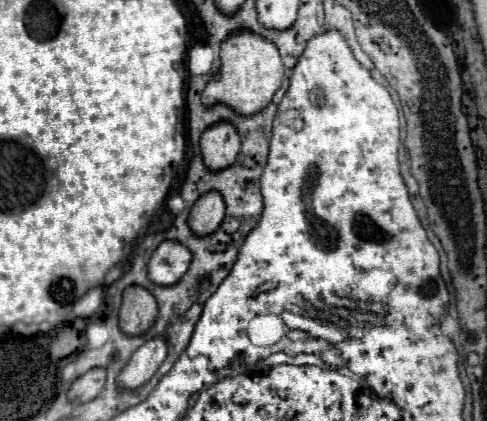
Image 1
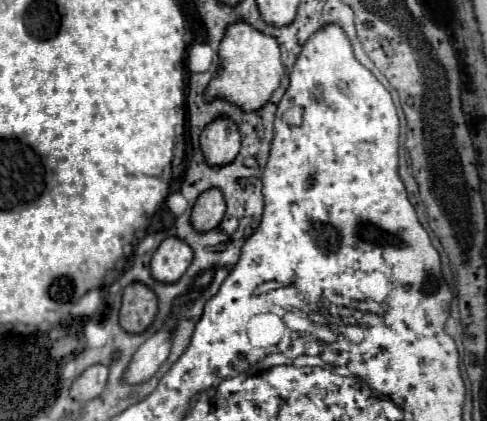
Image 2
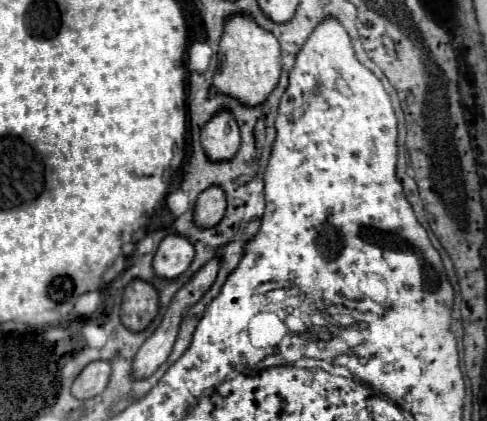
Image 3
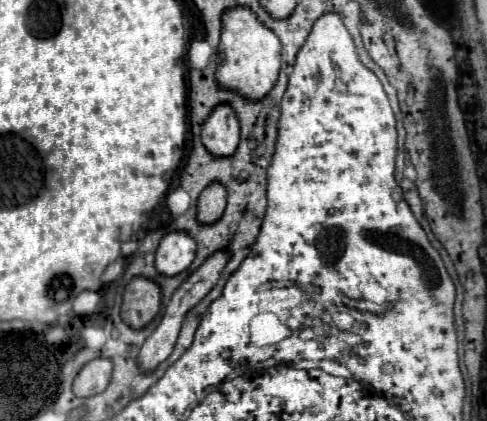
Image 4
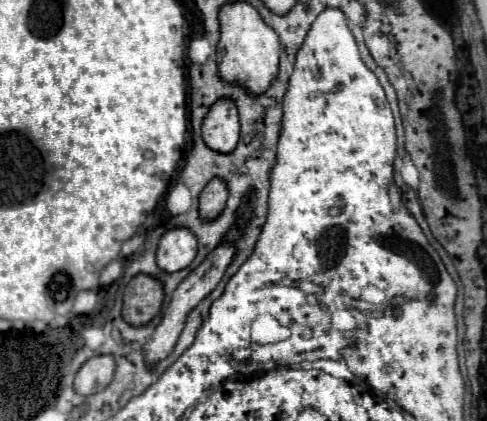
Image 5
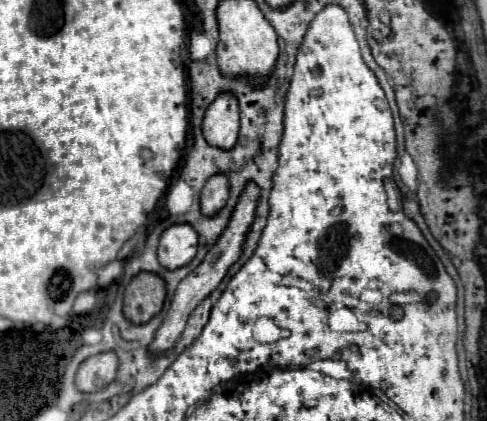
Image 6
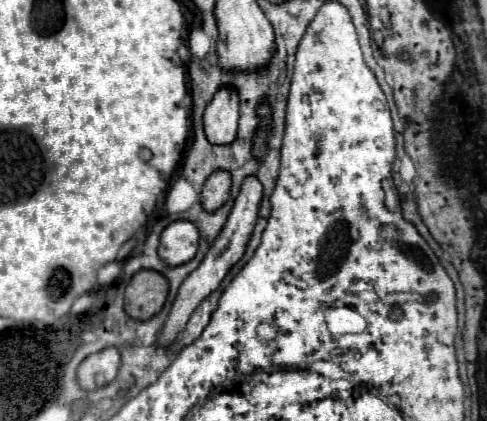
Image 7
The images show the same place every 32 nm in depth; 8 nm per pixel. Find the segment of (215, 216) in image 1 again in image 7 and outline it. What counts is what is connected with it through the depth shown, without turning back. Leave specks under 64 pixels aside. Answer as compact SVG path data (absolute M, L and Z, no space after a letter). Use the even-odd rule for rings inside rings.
M228 170L212 172L202 188L202 206L210 212L220 208L220 204L224 204L224 200L228 200L230 196L230 186L232 186L232 178Z

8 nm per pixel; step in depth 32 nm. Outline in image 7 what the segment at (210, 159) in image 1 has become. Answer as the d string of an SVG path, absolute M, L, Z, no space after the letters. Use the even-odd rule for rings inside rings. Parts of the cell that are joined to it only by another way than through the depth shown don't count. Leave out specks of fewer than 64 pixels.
M220 88L204 112L204 132L212 144L230 144L238 126L238 92Z

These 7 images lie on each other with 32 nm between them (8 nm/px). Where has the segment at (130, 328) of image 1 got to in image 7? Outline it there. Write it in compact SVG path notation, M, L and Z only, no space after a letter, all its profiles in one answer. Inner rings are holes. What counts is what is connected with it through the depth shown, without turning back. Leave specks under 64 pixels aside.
M140 270L126 286L124 310L136 320L148 320L158 314L168 298L168 278L156 270Z

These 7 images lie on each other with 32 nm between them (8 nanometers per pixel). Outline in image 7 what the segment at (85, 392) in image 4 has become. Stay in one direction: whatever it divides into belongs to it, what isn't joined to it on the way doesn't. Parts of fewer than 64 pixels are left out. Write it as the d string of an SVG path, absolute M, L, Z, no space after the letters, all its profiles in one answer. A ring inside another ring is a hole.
M108 346L96 354L90 354L78 366L78 384L84 390L106 386L116 378L120 364L122 364L122 358L116 346Z

